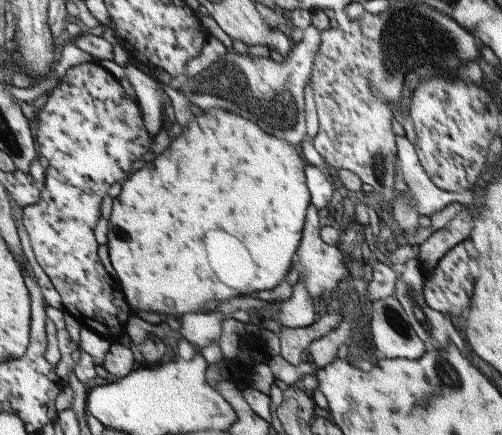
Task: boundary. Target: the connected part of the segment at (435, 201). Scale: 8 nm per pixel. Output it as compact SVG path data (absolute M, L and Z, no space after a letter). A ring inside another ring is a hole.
M397 136L397 155L408 190L416 199L416 208L420 214L429 216L454 201L477 205L472 191L457 193L439 189L425 173L414 145L406 137Z

